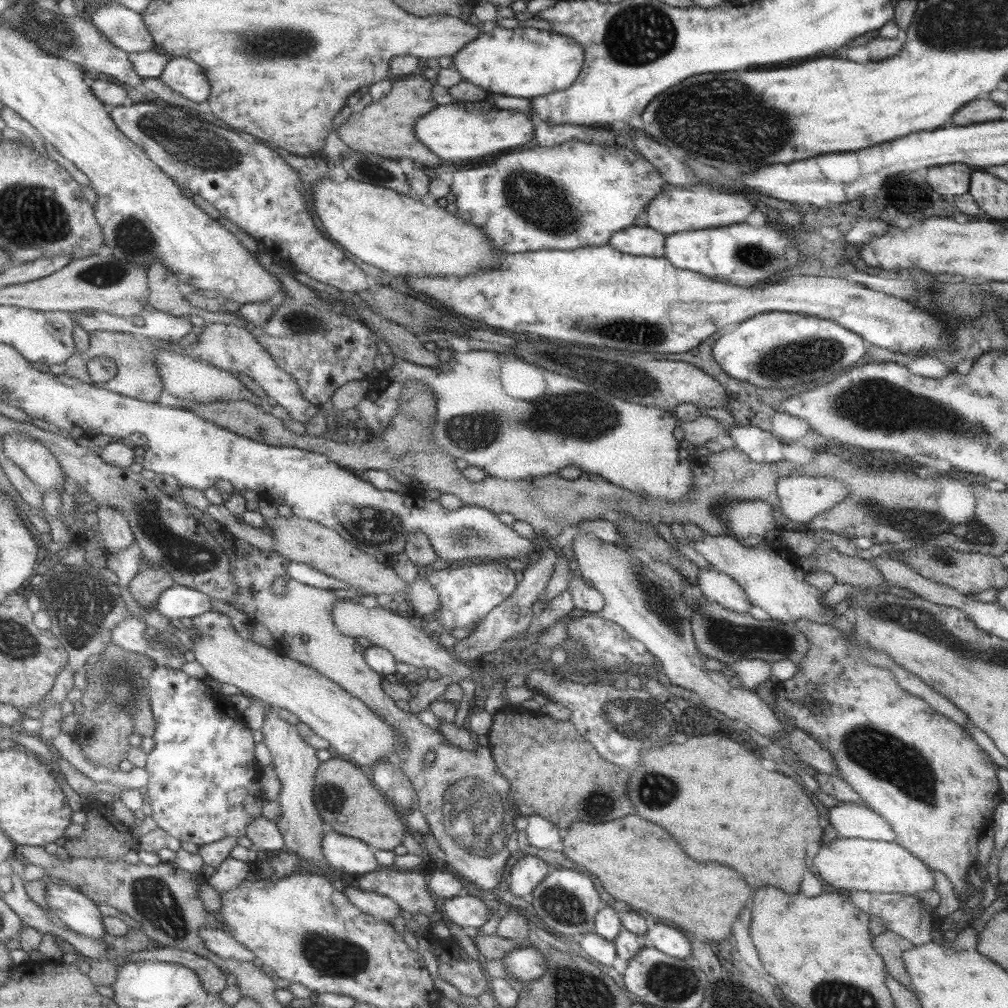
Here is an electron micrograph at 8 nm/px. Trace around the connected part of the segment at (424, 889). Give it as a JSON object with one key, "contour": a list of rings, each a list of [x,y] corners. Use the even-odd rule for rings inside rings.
{"contour":[[[380,870],[372,872],[367,875],[356,876],[358,886],[363,889],[379,892],[393,898],[406,911],[416,915],[418,913],[427,914],[432,918],[438,917],[438,902],[436,902],[437,895],[433,892],[426,880],[424,874],[420,872],[411,872],[410,870]]]}

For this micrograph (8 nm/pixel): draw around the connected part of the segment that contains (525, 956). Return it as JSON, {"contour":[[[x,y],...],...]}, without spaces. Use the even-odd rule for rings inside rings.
{"contour":[[[517,948],[504,962],[508,974],[522,982],[540,981],[548,973],[548,960],[538,948]]]}

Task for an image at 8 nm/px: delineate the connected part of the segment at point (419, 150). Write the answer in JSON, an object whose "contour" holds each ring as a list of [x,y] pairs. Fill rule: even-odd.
{"contour":[[[414,75],[410,78],[399,80],[395,82],[389,95],[386,95],[380,100],[376,100],[370,103],[366,107],[360,107],[356,109],[352,120],[348,120],[344,123],[344,126],[338,130],[339,135],[351,146],[353,150],[360,150],[362,152],[370,152],[386,158],[402,159],[412,158],[414,161],[426,166],[442,166],[444,160],[440,158],[439,154],[436,154],[433,150],[428,148],[427,144],[424,144],[419,139],[416,128],[419,127],[418,120],[422,120],[420,116],[428,116],[428,114],[434,112],[434,108],[440,105],[434,100],[434,85],[438,82],[432,82],[425,75]]]}

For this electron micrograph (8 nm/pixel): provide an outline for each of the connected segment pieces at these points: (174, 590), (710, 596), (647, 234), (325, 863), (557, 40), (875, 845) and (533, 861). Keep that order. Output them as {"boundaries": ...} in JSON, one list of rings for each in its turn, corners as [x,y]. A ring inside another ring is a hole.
{"boundaries":[[[[177,584],[169,588],[156,607],[170,619],[194,619],[214,609],[212,597],[201,590]]],[[[711,568],[699,569],[703,597],[734,612],[749,612],[752,604],[746,591],[728,574]]],[[[632,225],[615,232],[608,242],[612,248],[634,256],[664,257],[665,235],[649,226]]],[[[274,706],[270,707],[267,712],[264,737],[265,744],[271,750],[273,764],[283,780],[284,790],[280,798],[283,804],[283,815],[278,826],[286,838],[286,850],[297,853],[326,870],[331,864],[325,855],[323,840],[330,825],[320,812],[315,797],[317,774],[323,763],[323,760],[319,758],[320,751],[311,746],[303,737],[298,725],[282,718],[279,715],[279,708]]],[[[497,26],[453,57],[455,67],[472,82],[499,95],[533,99],[573,87],[586,63],[586,50],[573,36],[533,27]]],[[[838,836],[834,842],[820,846],[820,852],[812,858],[812,864],[824,882],[844,890],[916,895],[934,889],[934,877],[929,866],[897,842]]],[[[526,856],[511,872],[511,889],[518,896],[534,894],[536,889],[550,876],[550,864],[538,856]]]]}

